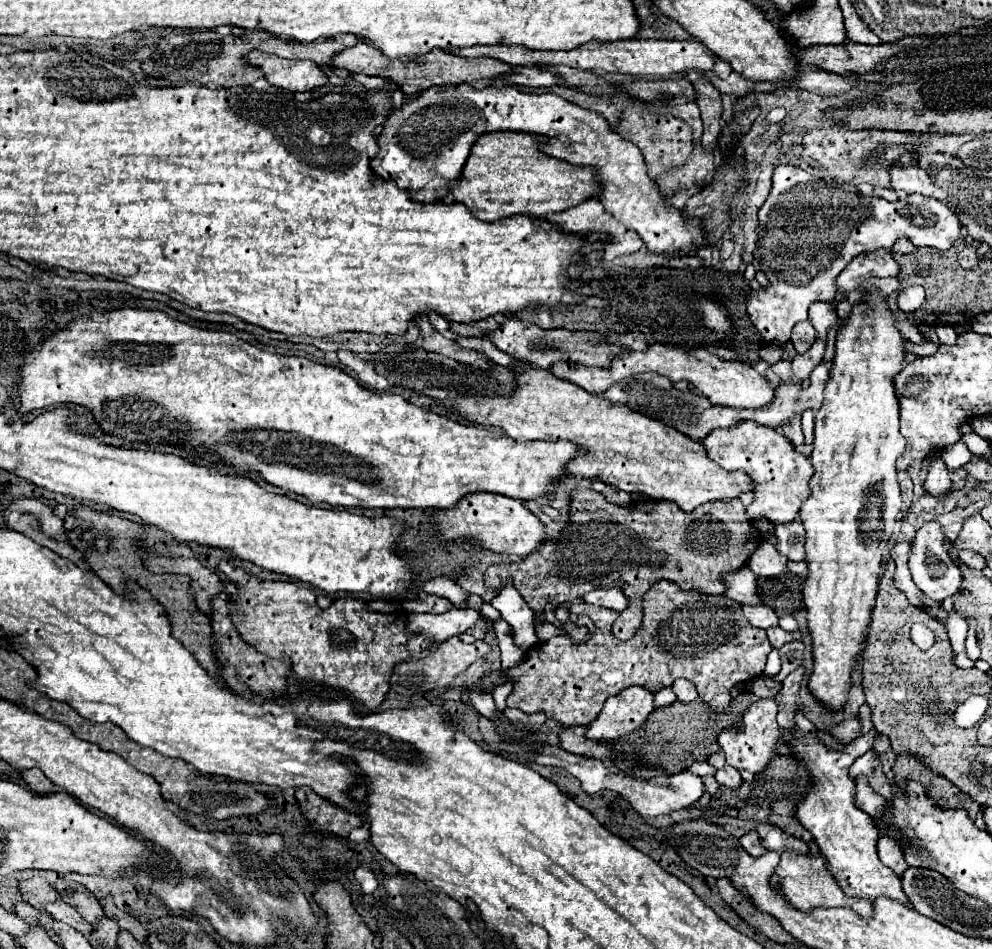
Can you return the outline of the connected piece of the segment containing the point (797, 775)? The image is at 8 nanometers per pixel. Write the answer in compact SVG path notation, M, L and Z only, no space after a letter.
M791 754L789 756L775 756L767 764L767 768L755 776L753 782L743 782L735 790L721 786L719 788L721 798L719 796L711 798L709 810L703 812L703 816L709 822L715 822L715 818L719 814L739 818L739 820L757 820L757 822L773 824L803 842L811 842L813 836L807 830L803 830L803 826L795 818L795 808L797 808L799 800L803 800L803 794L807 792L807 788L811 788L811 776L807 776L807 770L803 766L799 766Z

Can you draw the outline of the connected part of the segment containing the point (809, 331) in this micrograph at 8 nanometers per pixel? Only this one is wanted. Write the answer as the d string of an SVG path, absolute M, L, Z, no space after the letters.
M809 320L797 324L791 334L791 342L793 342L797 354L805 354L811 348L811 344L815 342L815 338L817 338L817 332Z

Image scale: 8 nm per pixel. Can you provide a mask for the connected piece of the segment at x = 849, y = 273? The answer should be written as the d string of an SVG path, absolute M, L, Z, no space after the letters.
M889 250L869 252L867 256L857 256L841 274L839 274L839 288L845 292L855 290L861 282L879 276L893 276L897 272L897 264Z

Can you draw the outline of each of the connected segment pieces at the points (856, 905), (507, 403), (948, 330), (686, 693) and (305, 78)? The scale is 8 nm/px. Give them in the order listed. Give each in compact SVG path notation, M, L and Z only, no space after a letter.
M783 852L781 860L775 868L775 876L779 880L779 888L785 894L785 898L803 912L811 912L813 908L835 908L835 906L845 906L851 908L853 912L857 912L859 916L871 916L873 908L871 902L865 898L849 898L843 894L843 890L839 888L837 880L833 880L831 872L827 872L825 868L825 856L811 856L811 854L793 854L793 852Z
M525 364L521 368L513 368L515 372L515 390L511 396L497 396L497 398L475 398L475 396L455 396L453 404L447 406L447 412L463 416L473 424L489 424L499 426L509 438L513 440L569 440L581 448L585 448L583 458L575 456L567 462L569 476L583 476L589 480L601 480L609 486L615 486L623 492L641 492L657 500L671 500L677 502L685 512L695 510L705 502L715 500L733 500L739 498L741 492L751 492L751 480L747 480L745 472L725 472L709 460L701 442L693 442L691 438L683 436L671 426L661 424L649 416L629 410L623 404L611 404L609 400L589 394L583 388L575 386L573 382L561 380L553 376L549 370Z
M935 326L935 332L937 332L941 344L955 344L955 340L957 340L953 326Z
M683 678L675 680L672 689L676 697L681 700L681 702L688 702L693 699L693 695L690 694L691 683Z
M251 50L245 56L245 62L249 66L261 68L267 82L285 92L309 92L327 84L323 70L307 60L285 60L275 54Z

